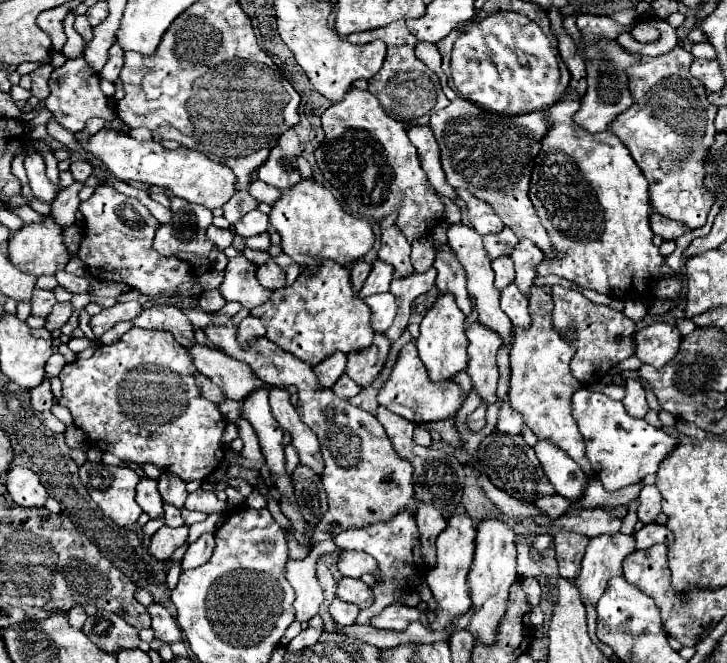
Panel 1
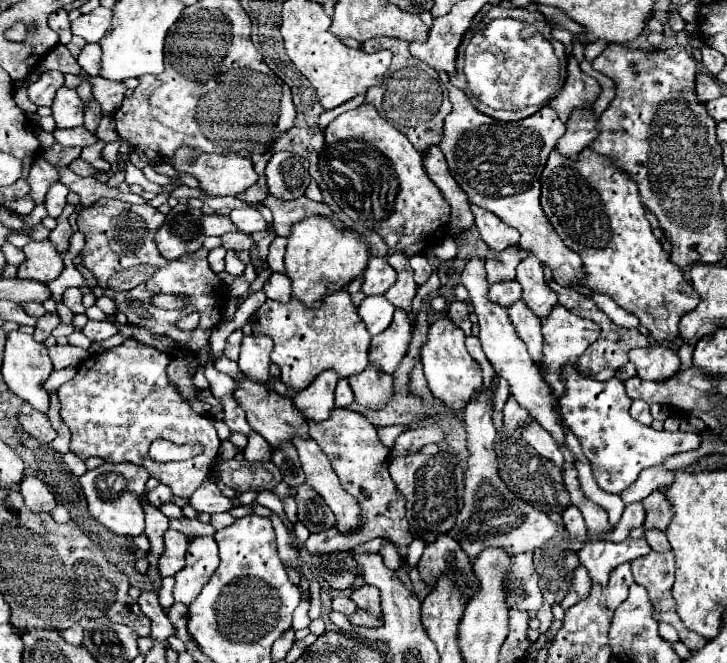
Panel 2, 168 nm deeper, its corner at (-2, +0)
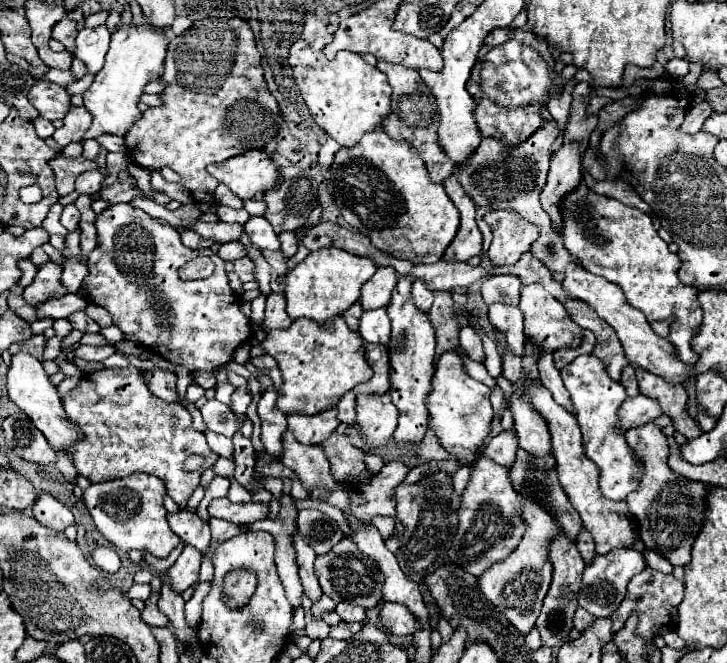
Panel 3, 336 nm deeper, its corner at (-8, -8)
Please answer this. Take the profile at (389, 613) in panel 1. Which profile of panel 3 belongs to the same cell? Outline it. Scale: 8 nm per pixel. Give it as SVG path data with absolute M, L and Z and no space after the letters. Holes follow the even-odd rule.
M341 622L339 626L335 626L335 628L331 628L331 632L329 632L329 636L331 638L337 638L337 640L349 640L351 636L355 636L359 630L361 630L361 622Z

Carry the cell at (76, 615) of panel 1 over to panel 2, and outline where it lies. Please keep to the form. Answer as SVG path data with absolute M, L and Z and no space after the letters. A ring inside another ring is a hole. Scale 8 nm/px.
M73 624L71 628L67 628L65 632L61 632L61 636L65 638L65 642L73 644L73 646L79 646L81 640L83 640L83 628L79 624Z

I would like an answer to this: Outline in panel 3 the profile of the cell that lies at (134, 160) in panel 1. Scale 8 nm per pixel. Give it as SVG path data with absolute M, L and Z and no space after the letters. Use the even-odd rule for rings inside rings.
M253 150L249 154L239 154L237 158L213 164L211 174L243 202L247 202L275 186L279 180L277 170L279 168L265 152Z

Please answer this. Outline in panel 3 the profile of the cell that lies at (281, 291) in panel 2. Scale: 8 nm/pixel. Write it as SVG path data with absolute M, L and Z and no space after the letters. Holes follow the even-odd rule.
M271 292L267 296L267 308L265 308L265 328L287 328L291 326L291 318L285 310L285 294L283 292Z

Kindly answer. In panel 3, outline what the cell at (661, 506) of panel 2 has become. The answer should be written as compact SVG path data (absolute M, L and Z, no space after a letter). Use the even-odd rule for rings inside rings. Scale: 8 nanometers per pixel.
M655 422L629 428L625 432L625 438L627 444L633 446L635 454L643 458L643 466L647 466L639 490L635 490L635 494L629 494L625 498L631 514L639 520L641 540L647 548L653 548L673 566L685 566L691 558L691 546L695 542L695 534L699 534L699 526L703 524L703 506L705 506L703 498L709 486L703 482L687 482L671 474L671 470L667 468L667 456L669 456L667 438Z

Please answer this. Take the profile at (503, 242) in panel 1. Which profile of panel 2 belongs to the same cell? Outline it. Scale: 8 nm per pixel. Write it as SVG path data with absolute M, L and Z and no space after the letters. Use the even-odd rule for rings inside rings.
M509 246L509 248L503 250L503 252L493 252L493 250L489 250L487 260L485 260L489 284L509 282L509 280L515 278L515 268L517 268L517 264L519 264L517 250L519 250L519 246Z

